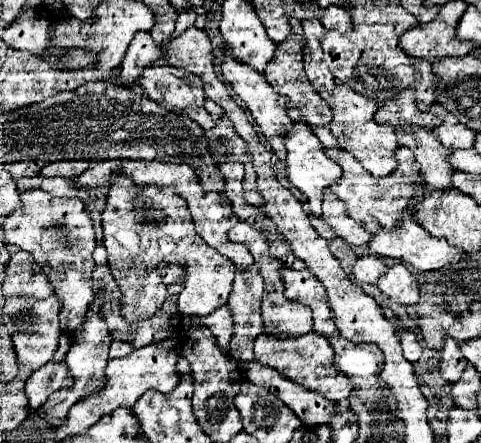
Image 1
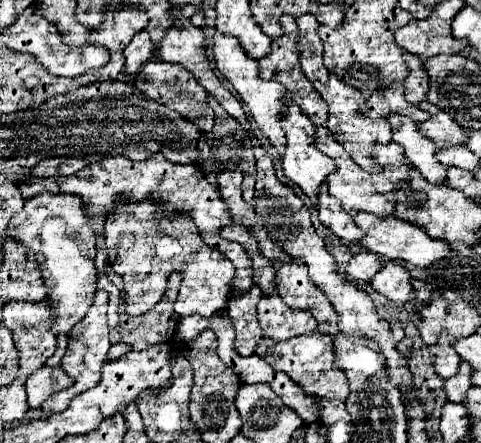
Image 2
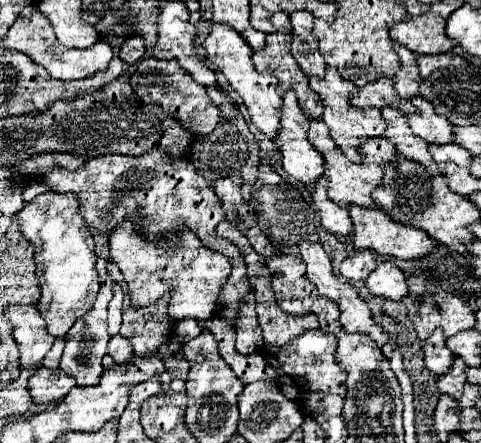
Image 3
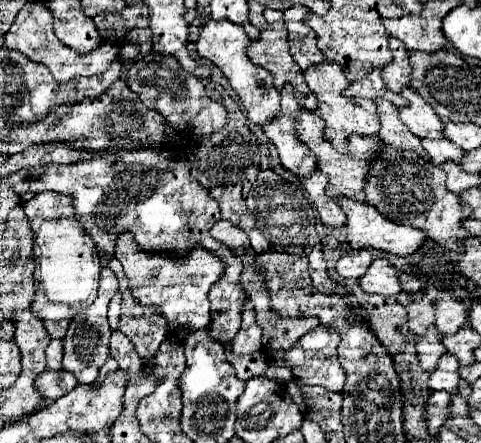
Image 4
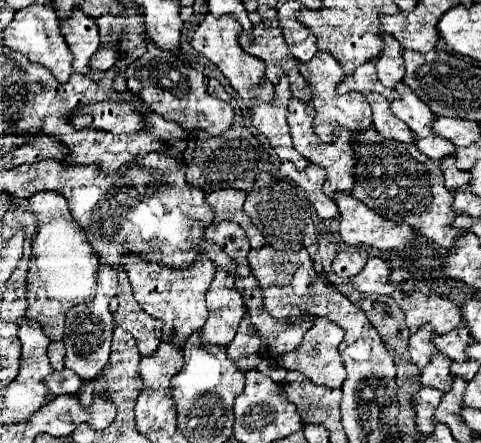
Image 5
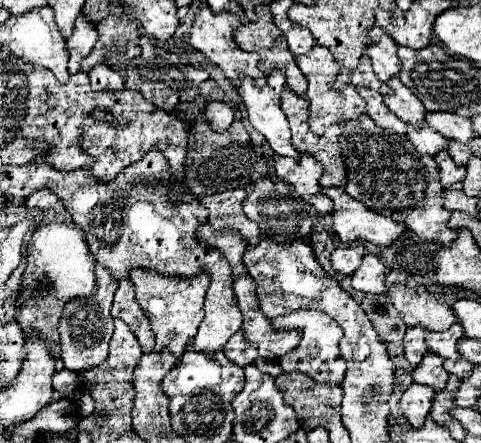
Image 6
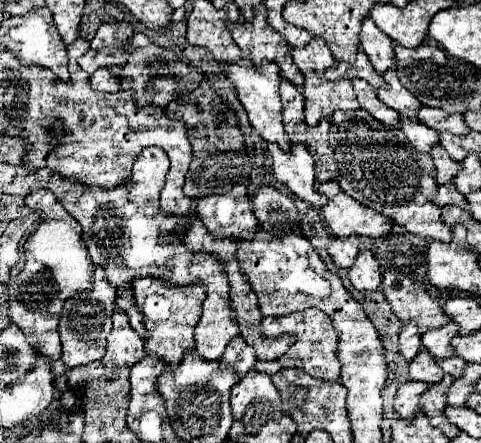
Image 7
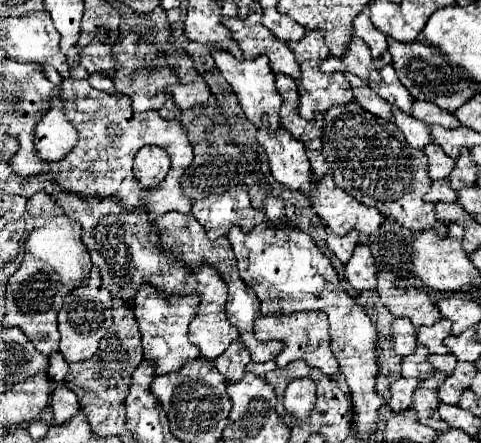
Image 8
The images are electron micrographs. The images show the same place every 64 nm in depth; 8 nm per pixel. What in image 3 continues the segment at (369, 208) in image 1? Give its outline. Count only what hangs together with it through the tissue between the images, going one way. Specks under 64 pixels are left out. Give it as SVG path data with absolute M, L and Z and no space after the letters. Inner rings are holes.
M310 120L310 128L308 128L308 140L310 144L322 154L324 162L326 162L326 168L324 168L324 176L330 180L330 186L328 186L328 196L338 202L338 204L358 204L358 206L376 206L374 200L370 198L372 190L380 184L382 180L382 170L388 162L394 160L396 156L396 150L394 146L386 140L386 138L368 138L368 140L360 140L360 158L362 162L356 164L356 162L350 162L342 150L336 148L336 144L330 140L328 136L328 126L322 122L322 120Z

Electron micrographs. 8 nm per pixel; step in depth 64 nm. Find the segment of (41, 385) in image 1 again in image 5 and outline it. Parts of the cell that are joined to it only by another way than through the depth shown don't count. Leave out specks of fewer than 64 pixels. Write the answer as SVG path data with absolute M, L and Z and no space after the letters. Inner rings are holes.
M60 370L60 372L52 372L46 380L46 386L48 390L54 394L54 396L60 396L60 394L76 394L80 390L84 382L70 370Z

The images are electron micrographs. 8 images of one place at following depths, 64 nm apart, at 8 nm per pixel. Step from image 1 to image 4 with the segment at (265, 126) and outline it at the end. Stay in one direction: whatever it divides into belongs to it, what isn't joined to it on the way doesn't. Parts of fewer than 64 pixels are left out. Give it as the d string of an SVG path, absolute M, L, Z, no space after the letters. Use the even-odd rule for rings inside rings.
M208 20L208 24L202 28L198 40L196 40L196 52L208 60L212 60L222 74L228 78L232 90L240 96L248 120L252 124L262 124L264 120L268 122L270 118L274 118L276 112L280 112L280 92L274 88L272 84L272 76L268 70L260 68L258 64L252 64L252 60L248 60L246 56L246 48L248 48L250 38L246 36L246 32L242 30L240 24L232 24L230 20Z

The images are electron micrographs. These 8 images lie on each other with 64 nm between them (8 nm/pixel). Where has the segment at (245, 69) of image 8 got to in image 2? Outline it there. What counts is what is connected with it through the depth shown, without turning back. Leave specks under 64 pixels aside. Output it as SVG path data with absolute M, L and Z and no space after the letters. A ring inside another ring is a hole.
M286 102L286 112L282 116L284 122L284 134L286 134L286 150L284 150L284 158L282 158L282 168L288 180L292 180L294 184L298 184L304 194L312 200L312 204L316 204L316 196L318 196L318 188L320 184L326 180L328 174L334 172L334 162L328 160L328 156L320 154L318 148L314 146L314 126L308 120L308 116L304 116L300 112L300 108L296 108L296 104Z

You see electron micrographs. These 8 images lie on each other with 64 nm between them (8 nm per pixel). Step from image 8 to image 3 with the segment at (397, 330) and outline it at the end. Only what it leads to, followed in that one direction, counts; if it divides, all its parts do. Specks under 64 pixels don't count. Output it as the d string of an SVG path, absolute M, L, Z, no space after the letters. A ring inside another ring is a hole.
M440 328L432 332L432 336L424 342L424 364L430 372L434 374L444 374L448 372L452 364L452 352L446 348L446 336L442 334Z

